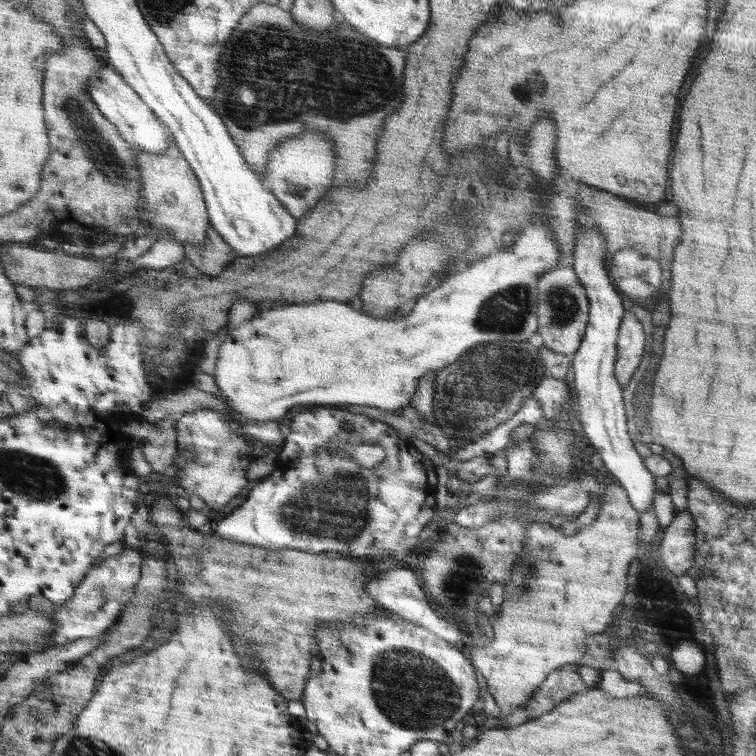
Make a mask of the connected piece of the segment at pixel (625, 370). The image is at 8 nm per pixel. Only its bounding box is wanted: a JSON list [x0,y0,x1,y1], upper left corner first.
[615,311,646,387]

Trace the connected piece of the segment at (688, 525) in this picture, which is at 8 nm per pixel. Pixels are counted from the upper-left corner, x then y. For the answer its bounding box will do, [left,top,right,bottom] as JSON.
[659,511,695,576]

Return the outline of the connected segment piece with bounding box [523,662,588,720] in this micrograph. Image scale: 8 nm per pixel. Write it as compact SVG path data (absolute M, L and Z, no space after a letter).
M580 662L569 664L560 668L559 671L552 672L547 677L547 680L543 681L543 685L538 688L527 704L524 705L523 709L530 716L529 720L532 720L533 717L547 714L547 712L550 712L565 700L588 690L587 685L576 672L582 666L584 664Z

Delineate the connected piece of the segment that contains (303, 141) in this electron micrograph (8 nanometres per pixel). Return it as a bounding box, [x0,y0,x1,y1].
[265,132,334,219]

